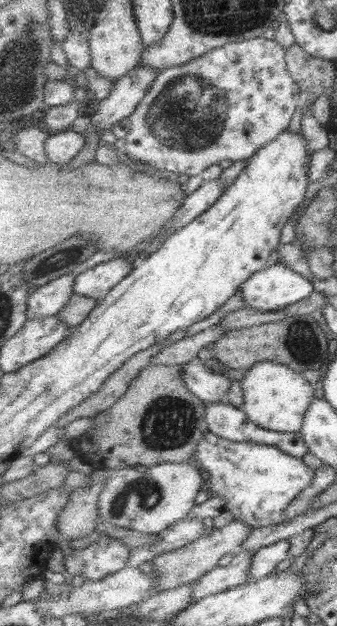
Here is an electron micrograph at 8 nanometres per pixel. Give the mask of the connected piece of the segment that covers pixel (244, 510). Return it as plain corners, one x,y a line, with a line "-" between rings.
207,432
196,445
194,457
209,477
207,487
210,497
223,497
227,502
227,511
235,519
255,528
285,523
293,501
305,489
309,489
309,485
313,485
313,478
317,477
316,469
307,467
301,457
293,457
277,446
239,443
213,432

